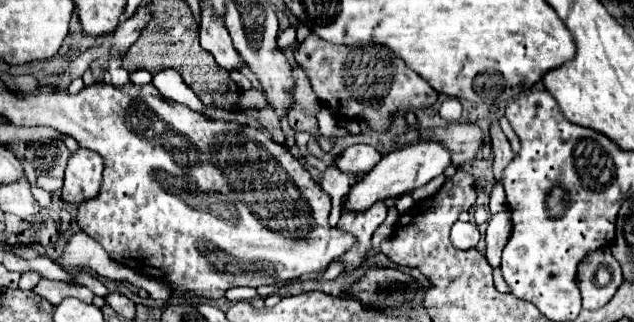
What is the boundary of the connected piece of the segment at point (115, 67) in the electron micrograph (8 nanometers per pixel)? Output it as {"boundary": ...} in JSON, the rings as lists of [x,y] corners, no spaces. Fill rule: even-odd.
{"boundary":[[[121,57],[109,63],[109,79],[111,79],[111,85],[117,89],[123,89],[125,85],[131,83],[129,73],[125,73],[125,69],[121,67]]]}

